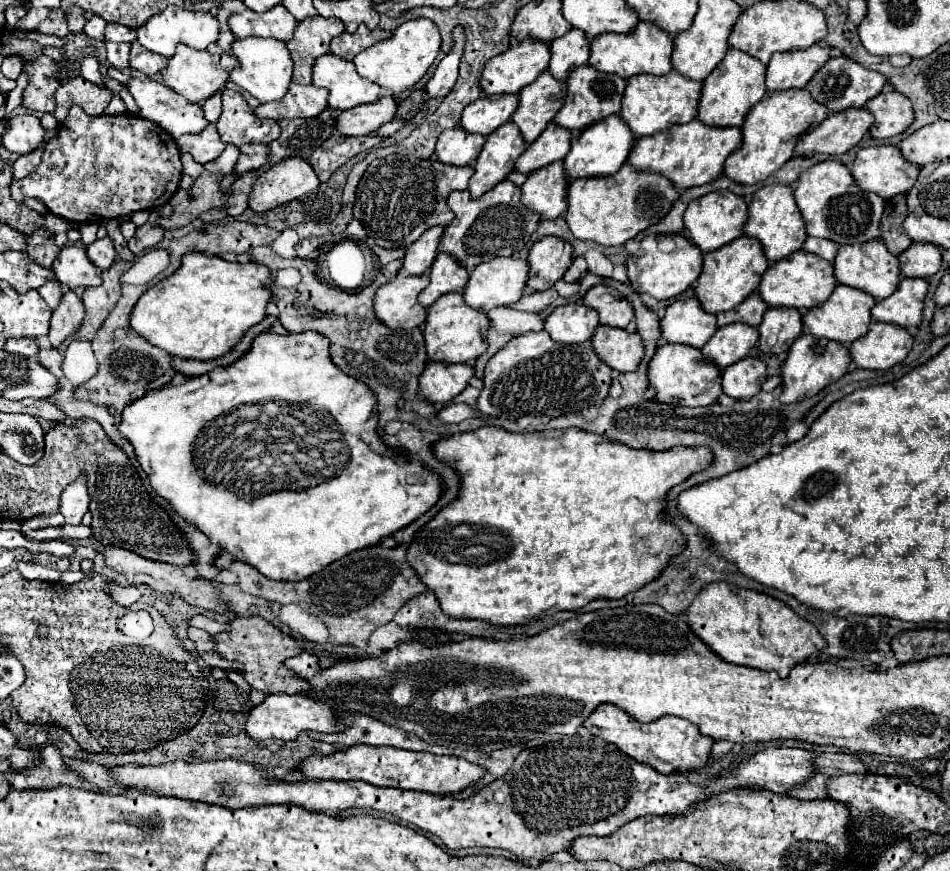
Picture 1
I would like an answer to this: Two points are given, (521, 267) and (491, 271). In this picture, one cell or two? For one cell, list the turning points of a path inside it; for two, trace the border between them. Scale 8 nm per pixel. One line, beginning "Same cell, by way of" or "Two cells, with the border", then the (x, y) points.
Same cell, by way of (505, 270)

